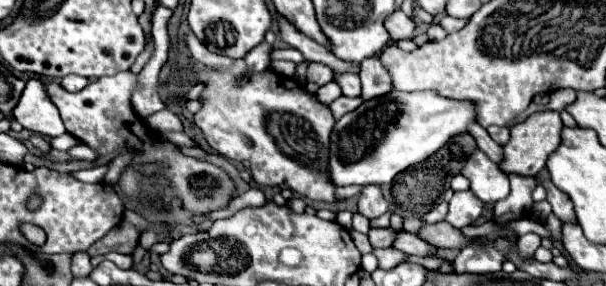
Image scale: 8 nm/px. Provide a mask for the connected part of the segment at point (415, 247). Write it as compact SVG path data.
M399 230L395 234L393 246L397 250L401 250L405 254L413 254L413 256L423 256L423 254L429 252L429 244L427 242L423 242L421 238L417 238L417 236L413 236L413 234L405 232L405 230Z

